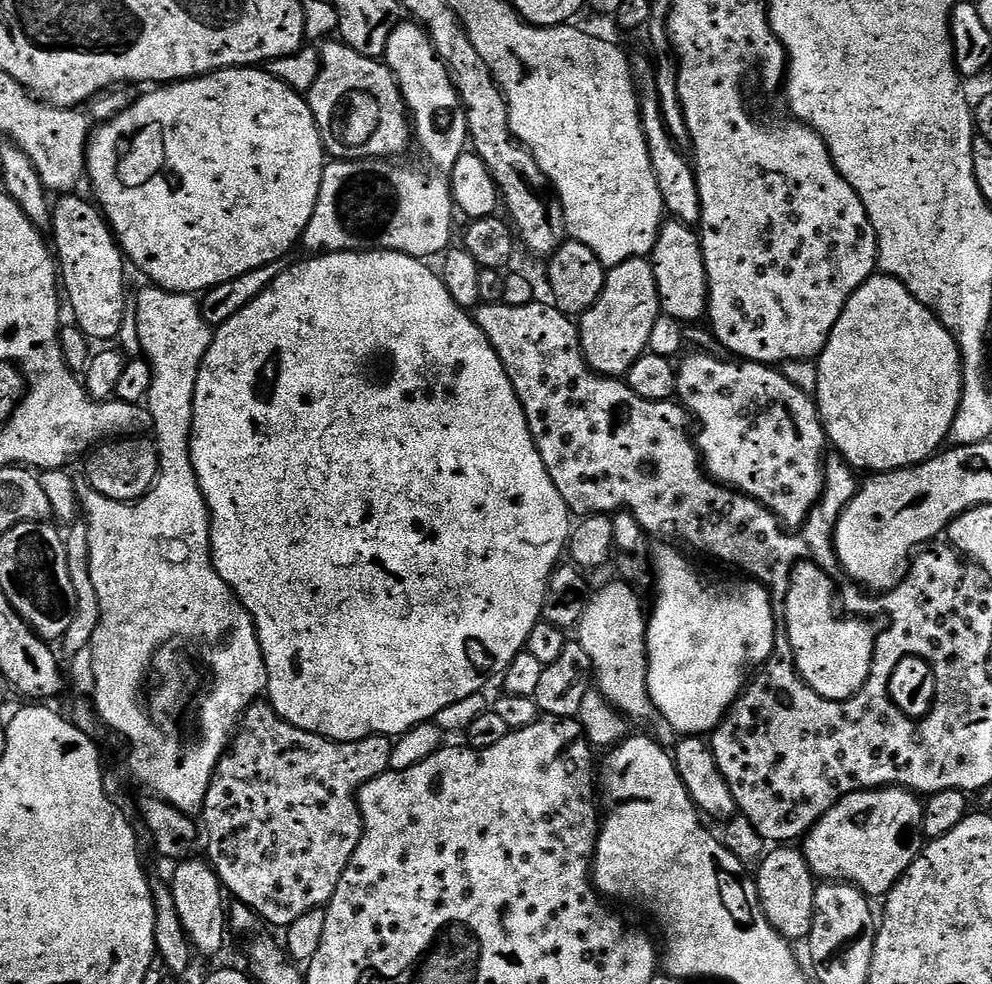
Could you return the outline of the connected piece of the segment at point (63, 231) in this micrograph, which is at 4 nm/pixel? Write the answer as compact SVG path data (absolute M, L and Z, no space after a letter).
M80 194L61 195L52 205L50 240L54 245L62 292L76 319L73 320L75 327L81 328L92 342L114 339L124 328L126 257L103 212L95 203L87 204Z

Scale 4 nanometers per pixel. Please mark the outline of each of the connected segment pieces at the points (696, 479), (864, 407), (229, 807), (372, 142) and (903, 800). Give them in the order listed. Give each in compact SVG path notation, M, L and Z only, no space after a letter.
M484 302L475 309L474 319L486 334L490 346L494 346L518 394L518 402L522 402L538 454L542 454L550 482L558 486L558 494L562 494L569 513L583 518L627 510L634 514L649 537L677 536L709 552L714 559L741 568L744 571L741 573L763 584L773 597L784 598L788 593L792 568L809 555L811 538L796 536L800 534L786 530L779 518L757 500L716 483L704 471L699 451L693 443L693 433L688 433L690 417L687 411L672 400L643 400L628 388L623 379L593 372L584 361L580 350L580 330L573 317L561 312L555 303L540 303L510 306L503 302Z
M874 274L848 299L823 352L818 357L816 368L817 390L814 399L820 410L820 422L824 425L825 437L830 441L831 447L833 444L836 447L833 449L843 456L853 469L869 468L867 470L869 473L879 474L897 472L899 468L913 468L924 460L931 460L941 451L940 443L948 440L954 414L960 405L960 392L964 389L964 367L960 365L960 348L954 342L952 335L944 329L940 319L929 308L922 306L922 302L915 300L910 290L906 290L906 286L893 276Z
M255 702L245 708L243 716L238 721L232 742L228 745L224 756L221 757L212 774L212 781L206 790L202 809L202 815L204 815L202 832L206 837L206 844L208 840L206 860L216 872L227 895L229 897L236 896L232 898L250 906L250 910L258 913L265 925L271 926L273 929L280 928L280 930L286 930L291 924L298 922L298 918L302 918L302 914L328 905L332 901L334 890L338 890L338 882L364 833L364 819L360 817L360 806L357 800L360 788L366 782L373 780L374 777L389 771L388 763L391 758L392 746L393 741L387 736L367 736L361 740L327 740L325 736L307 732L286 722L267 702Z
M325 43L319 49L320 73L314 86L306 93L310 110L320 131L320 141L324 143L325 153L332 160L388 160L400 156L414 140L414 129L410 123L408 105L400 93L396 76L388 69L387 63L379 59L358 54L349 44Z
M885 786L851 792L803 837L802 851L808 869L821 881L851 882L869 898L887 897L924 851L923 817L921 797L909 789Z

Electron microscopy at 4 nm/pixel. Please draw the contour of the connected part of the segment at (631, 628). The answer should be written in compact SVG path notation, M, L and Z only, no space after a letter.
M613 579L613 584L591 593L586 614L578 629L582 650L590 654L594 680L598 691L625 717L648 720L657 715L648 693L648 620L640 601L641 593L623 580Z

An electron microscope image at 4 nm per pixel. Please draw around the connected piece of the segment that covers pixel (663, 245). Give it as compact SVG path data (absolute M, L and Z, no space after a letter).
M671 218L665 219L660 225L650 263L663 315L681 322L703 321L708 311L708 275L697 229Z

